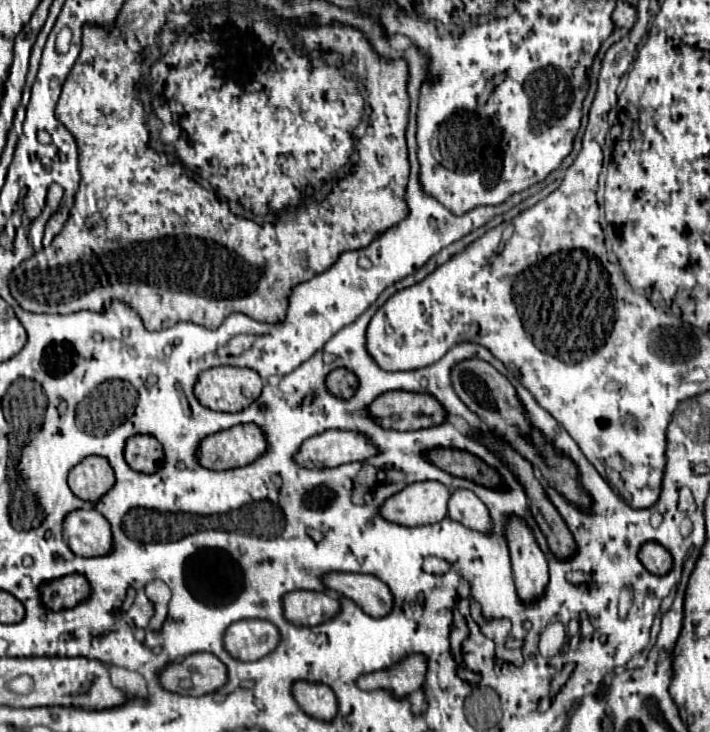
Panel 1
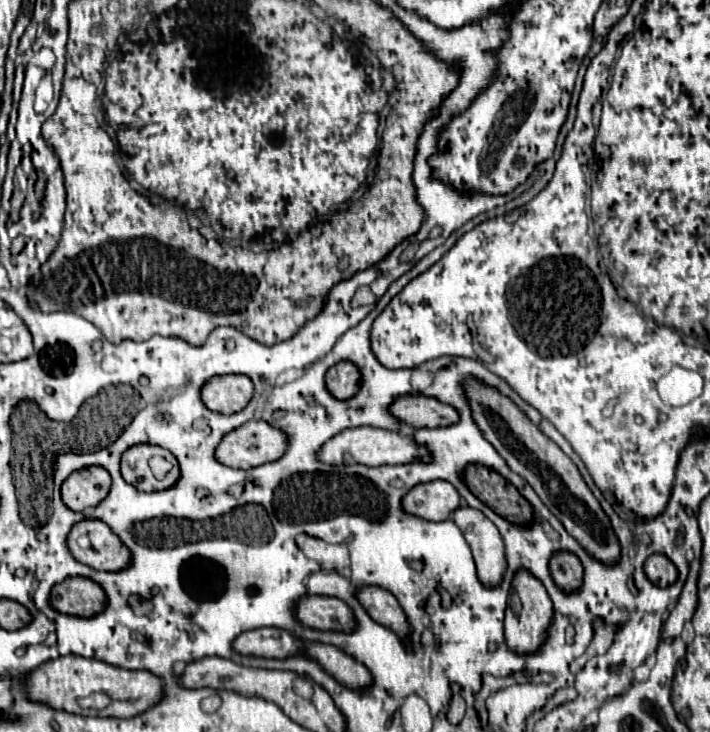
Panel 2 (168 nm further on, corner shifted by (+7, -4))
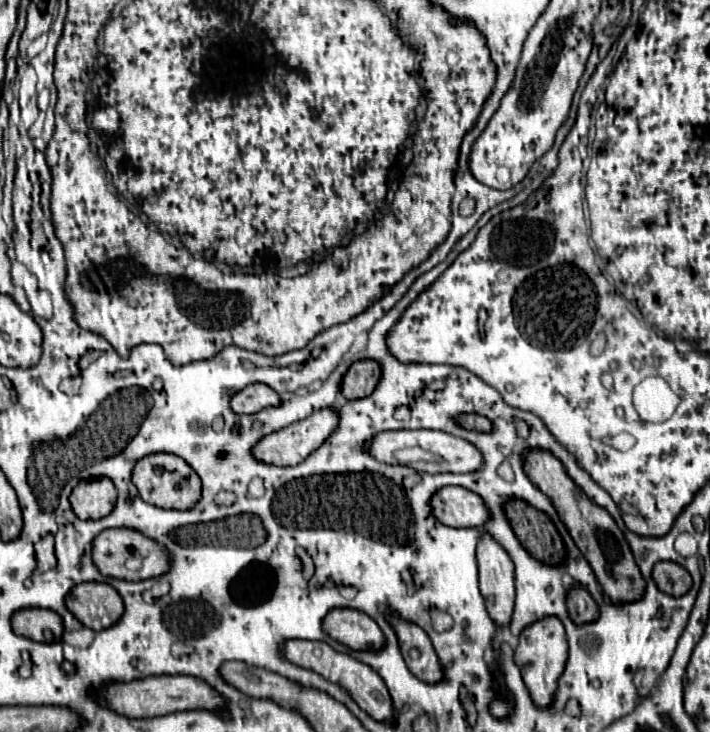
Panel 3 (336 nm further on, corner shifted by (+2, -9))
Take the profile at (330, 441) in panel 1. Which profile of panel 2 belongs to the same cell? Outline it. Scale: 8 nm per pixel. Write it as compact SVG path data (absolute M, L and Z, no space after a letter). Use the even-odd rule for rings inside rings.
M354 427L338 433L332 437L322 449L320 449L320 461L328 465L400 465L400 463L430 463L432 453L426 449L426 445L418 445L412 435L406 435L402 431L388 431L388 429L376 429L376 427Z

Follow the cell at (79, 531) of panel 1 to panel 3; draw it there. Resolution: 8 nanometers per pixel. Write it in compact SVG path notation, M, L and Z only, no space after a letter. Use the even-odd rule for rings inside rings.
M109 528L109 530L103 530L99 532L93 542L91 542L91 558L93 558L93 564L97 566L97 570L103 574L103 576L109 576L109 578L121 578L121 580L145 580L145 578L155 578L155 576L161 576L163 572L169 570L169 560L167 560L167 552L163 550L163 546L159 546L157 542L145 538L143 534L135 532L135 530L127 530L127 528ZM127 558L139 558L141 560L141 568L137 572L131 572L125 568L125 560Z

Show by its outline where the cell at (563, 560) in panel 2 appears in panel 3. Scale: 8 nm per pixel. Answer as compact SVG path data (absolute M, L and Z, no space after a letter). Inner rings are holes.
M577 582L567 590L567 610L575 624L593 622L599 616L599 608L593 596Z

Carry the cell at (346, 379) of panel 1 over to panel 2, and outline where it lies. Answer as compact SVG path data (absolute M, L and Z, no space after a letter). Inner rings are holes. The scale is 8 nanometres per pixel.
M340 361L326 373L326 387L336 399L350 399L360 389L358 367L350 361Z

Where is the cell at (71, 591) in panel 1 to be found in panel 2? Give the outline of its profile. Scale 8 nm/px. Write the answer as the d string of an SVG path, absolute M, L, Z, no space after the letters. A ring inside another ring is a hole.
M68 577L54 585L50 595L50 605L56 611L76 617L94 617L104 609L104 603L104 589L86 577Z

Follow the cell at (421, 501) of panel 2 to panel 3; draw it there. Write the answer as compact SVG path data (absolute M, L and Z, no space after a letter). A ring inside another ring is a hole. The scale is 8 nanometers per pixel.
M445 486L431 498L431 514L445 526L475 528L489 518L483 500L461 486Z

